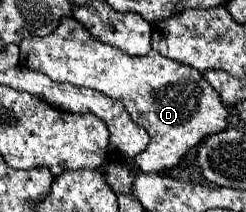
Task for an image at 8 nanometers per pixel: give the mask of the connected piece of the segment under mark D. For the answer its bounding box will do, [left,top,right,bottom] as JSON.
[20,17,230,173]

